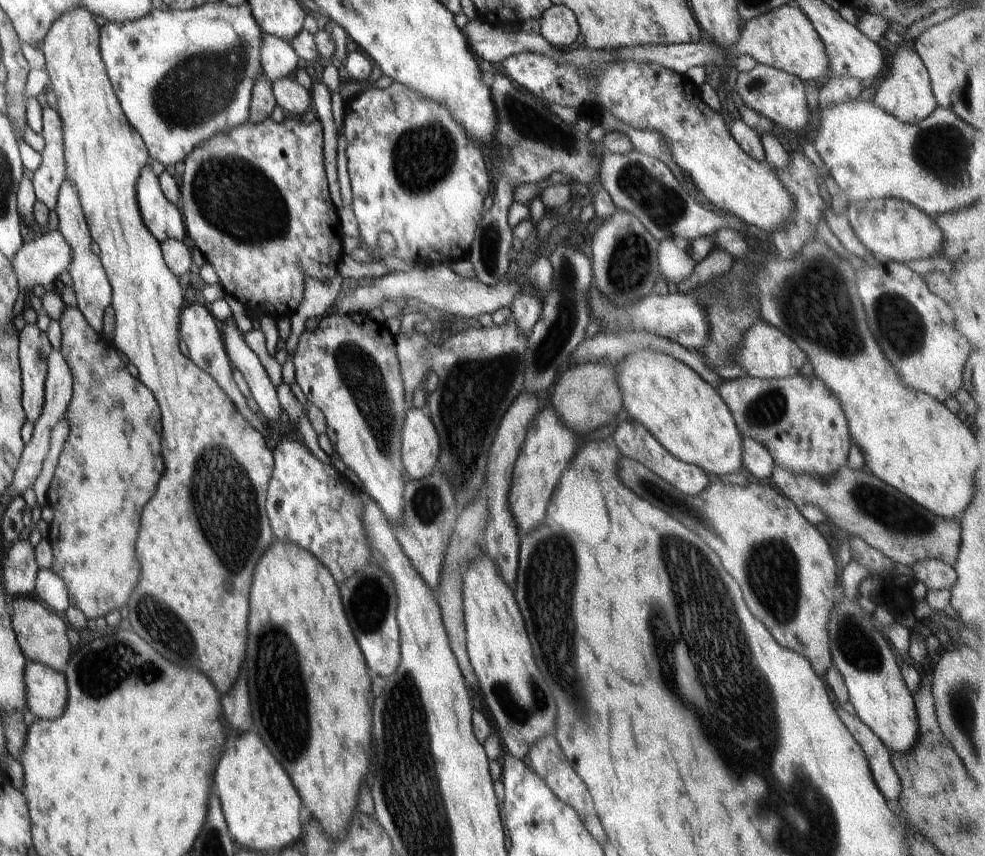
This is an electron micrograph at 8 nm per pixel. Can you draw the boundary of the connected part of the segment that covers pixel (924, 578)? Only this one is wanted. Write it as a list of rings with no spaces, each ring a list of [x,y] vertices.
[[[925,558],[910,565],[914,578],[922,582],[927,590],[948,590],[957,581],[954,567],[938,559]]]

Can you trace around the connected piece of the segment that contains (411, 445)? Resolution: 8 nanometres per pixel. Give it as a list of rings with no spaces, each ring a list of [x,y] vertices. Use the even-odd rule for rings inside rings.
[[[407,410],[402,429],[402,460],[407,477],[423,479],[438,467],[440,441],[432,419],[426,410]]]

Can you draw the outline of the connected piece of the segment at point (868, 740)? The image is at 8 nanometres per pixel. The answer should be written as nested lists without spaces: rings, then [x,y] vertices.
[[[834,704],[835,711],[854,740],[864,751],[868,768],[874,784],[880,789],[884,798],[896,803],[901,791],[901,782],[891,765],[891,753],[887,746],[857,716],[850,716],[844,708]]]

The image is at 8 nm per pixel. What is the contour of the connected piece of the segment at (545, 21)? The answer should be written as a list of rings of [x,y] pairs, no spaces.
[[[552,5],[539,18],[541,35],[558,50],[570,50],[581,43],[576,15],[564,5]]]

